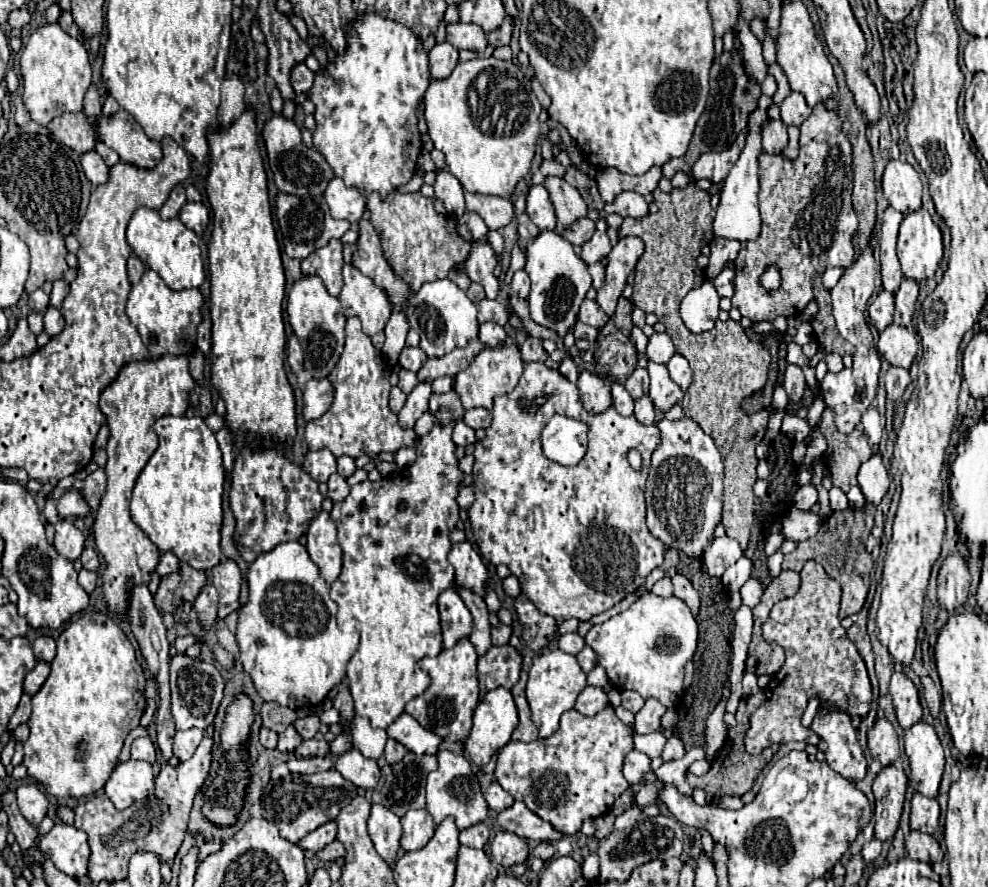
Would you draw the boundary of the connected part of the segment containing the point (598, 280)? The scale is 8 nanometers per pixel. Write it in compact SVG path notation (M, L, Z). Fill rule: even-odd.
M596 262L596 264L590 264L588 266L588 272L590 272L590 276L592 276L592 280L594 280L594 288L596 290L600 290L602 286L604 286L604 278L606 278L606 266L602 264L602 262Z

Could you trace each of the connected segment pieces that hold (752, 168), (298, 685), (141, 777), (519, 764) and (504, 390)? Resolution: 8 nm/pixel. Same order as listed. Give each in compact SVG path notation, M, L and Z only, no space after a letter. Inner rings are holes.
M756 108L750 114L748 120L748 140L746 146L738 158L738 162L732 166L730 174L724 180L722 192L720 192L720 204L716 208L714 216L714 234L720 238L732 238L732 240L756 240L760 232L760 210L758 210L758 156L762 152L762 122L766 118L766 110Z
M282 542L278 544L276 548L272 548L270 552L264 552L260 554L252 564L250 564L250 570L248 570L248 586L250 586L250 598L248 598L248 604L240 608L240 618L238 618L238 630L236 630L236 642L240 646L240 662L244 664L244 670L252 676L254 680L254 686L256 690L260 692L260 696L266 700L266 702L278 702L280 706L288 706L292 710L298 710L298 708L312 708L312 706L318 706L326 694L344 678L346 674L346 664L350 660L350 656L356 652L358 648L358 630L356 632L344 632L336 626L336 604L334 600L328 596L330 592L330 586L326 584L326 580L322 580L320 572L318 572L318 566L310 560L308 556L308 550L300 544L300 542Z
M128 760L112 772L104 792L118 810L124 810L136 800L150 796L150 792L154 792L154 780L156 778L150 762Z
M606 706L594 716L566 710L560 718L560 728L546 740L510 740L497 754L494 777L515 800L524 802L558 832L570 836L582 828L584 820L598 818L612 810L614 800L628 788L622 776L622 762L626 754L634 750L632 734L634 730L618 720L612 706ZM548 780L566 780L566 802L562 794L562 806L560 796L556 798L554 786L548 786Z
M516 344L512 346L496 346L496 348L484 348L478 352L478 356L472 360L472 364L456 374L456 382L454 382L454 390L460 394L462 404L466 410L482 406L486 410L492 410L492 400L496 396L508 394L514 390L514 386L518 384L520 376L524 370L524 362L520 358L520 350Z

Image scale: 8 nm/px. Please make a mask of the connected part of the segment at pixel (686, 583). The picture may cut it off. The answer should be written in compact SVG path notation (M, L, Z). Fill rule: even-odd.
M674 574L672 576L672 584L674 584L674 596L678 596L680 600L684 600L688 604L688 608L692 610L694 616L698 616L698 608L700 608L700 598L698 592L692 588L690 580L682 574Z

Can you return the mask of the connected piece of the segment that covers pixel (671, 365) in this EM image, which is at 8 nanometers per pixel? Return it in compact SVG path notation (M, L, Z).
M674 354L668 362L668 370L670 370L670 378L682 388L688 390L690 382L692 382L692 370L688 366L688 360L682 354Z

